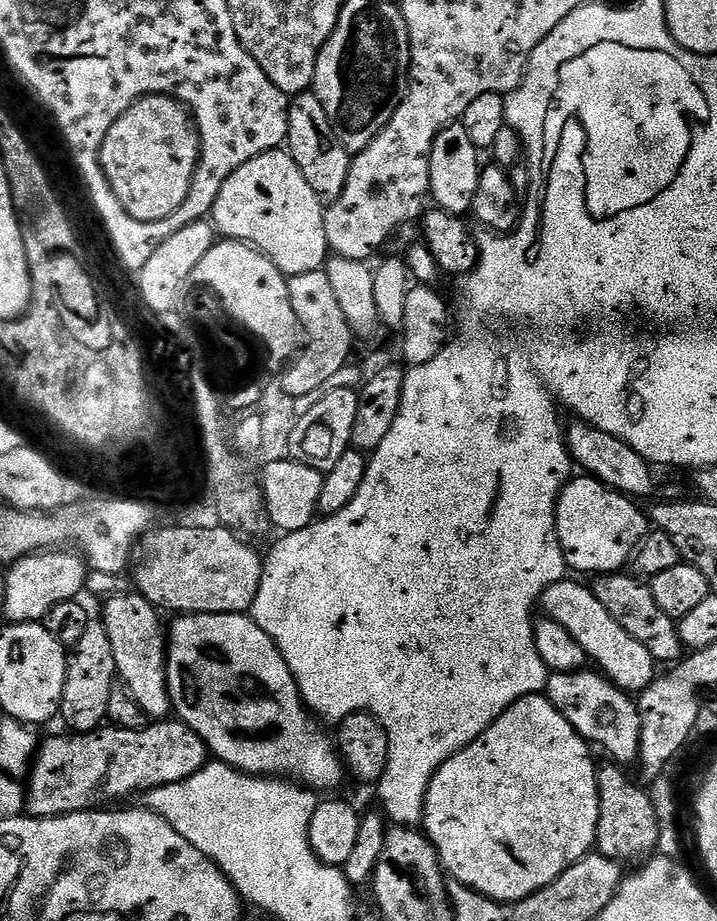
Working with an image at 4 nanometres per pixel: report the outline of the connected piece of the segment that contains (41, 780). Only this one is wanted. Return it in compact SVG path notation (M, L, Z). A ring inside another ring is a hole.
M165 718L149 722L144 728L126 730L125 728L101 727L87 734L64 734L52 736L39 745L26 777L26 812L33 818L50 816L69 816L72 812L100 810L112 806L115 800L124 800L135 792L147 794L150 790L182 782L209 763L208 748L194 734L189 724L179 718Z

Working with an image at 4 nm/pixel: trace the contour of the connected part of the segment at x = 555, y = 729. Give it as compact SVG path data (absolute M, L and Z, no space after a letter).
M547 695L523 696L492 723L485 732L470 746L466 746L454 758L450 758L434 774L434 778L426 793L424 803L423 831L426 833L436 853L440 855L441 865L449 877L455 883L463 884L466 888L472 888L478 894L482 894L491 900L497 900L500 904L513 904L554 882L570 866L574 866L583 856L593 851L598 830L598 782L596 781L597 761L592 761L593 749L587 740L570 726L570 722L558 709L548 701Z

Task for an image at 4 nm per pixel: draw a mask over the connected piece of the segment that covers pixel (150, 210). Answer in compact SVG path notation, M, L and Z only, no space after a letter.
M148 95L131 104L130 110L110 128L99 154L100 168L119 205L130 217L148 224L169 217L186 200L192 188L193 175L200 161L200 132L195 119L181 102L171 96Z

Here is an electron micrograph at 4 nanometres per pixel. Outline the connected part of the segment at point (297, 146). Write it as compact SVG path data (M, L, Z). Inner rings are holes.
M315 91L301 92L291 97L288 106L288 139L286 151L298 162L298 170L302 170L310 190L318 194L324 205L338 202L342 190L346 190L346 178L350 178L352 156L338 142L334 134L334 126L330 126L330 118L326 118L326 110L322 110L322 102L318 102Z

